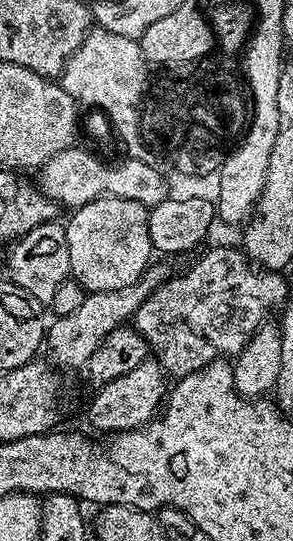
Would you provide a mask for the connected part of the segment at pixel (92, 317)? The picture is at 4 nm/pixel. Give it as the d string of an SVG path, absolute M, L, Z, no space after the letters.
M152 265L129 288L121 288L113 292L88 293L84 297L81 308L77 308L77 312L69 312L69 316L64 318L55 318L46 327L45 350L51 353L50 365L60 366L63 370L82 371L87 365L89 356L97 352L97 344L101 344L101 340L105 340L109 332L130 323L142 302L162 282L166 282L168 277L169 271L165 267Z

